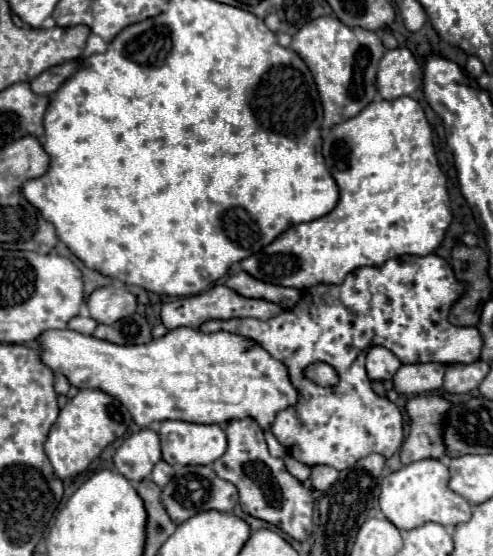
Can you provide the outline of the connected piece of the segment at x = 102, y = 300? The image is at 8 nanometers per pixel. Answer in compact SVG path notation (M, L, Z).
M110 285L92 291L86 305L96 323L112 325L136 311L136 295L124 287Z

